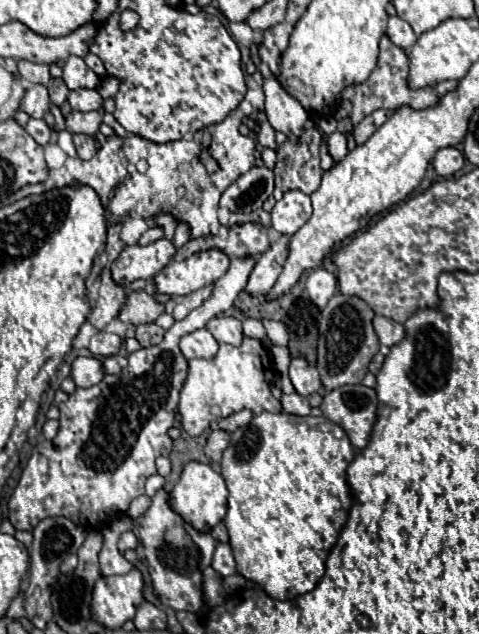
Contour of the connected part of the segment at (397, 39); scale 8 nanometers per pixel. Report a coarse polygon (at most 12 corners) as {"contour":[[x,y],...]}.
{"contour":[[390,16],[386,34],[408,50],[418,40],[410,24]]}

